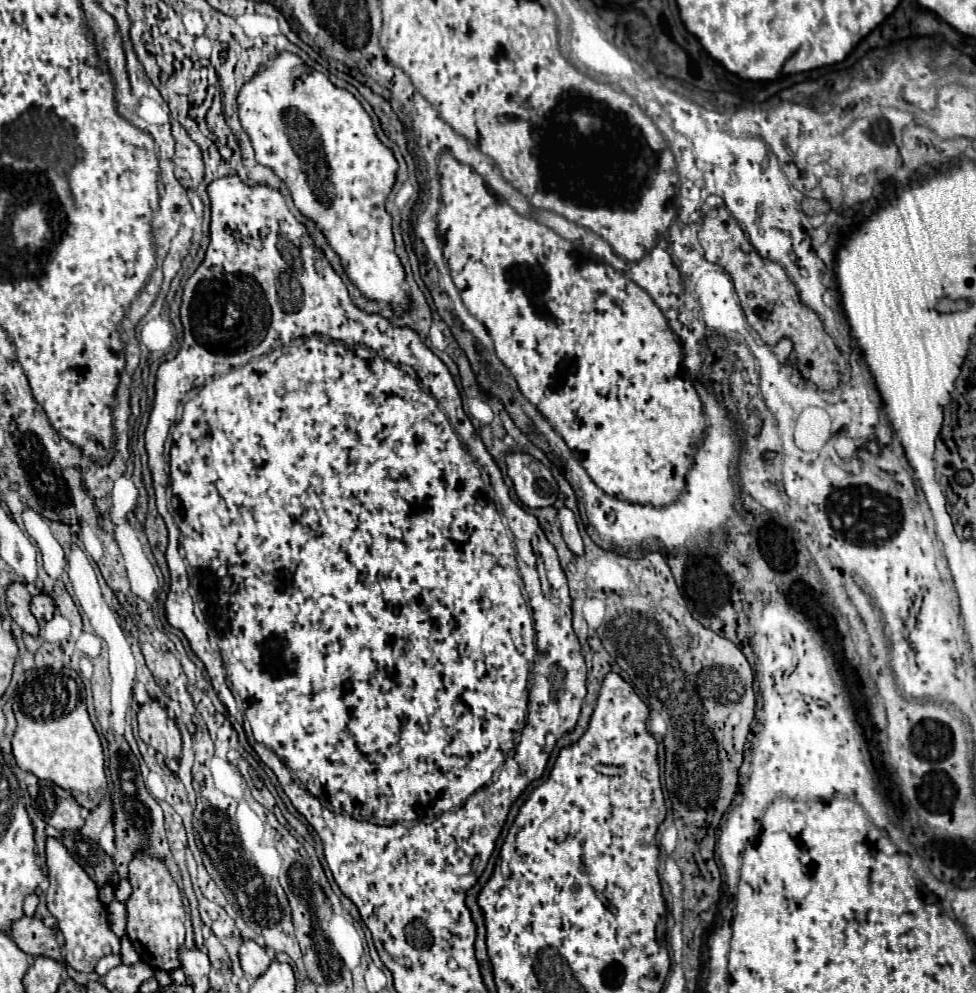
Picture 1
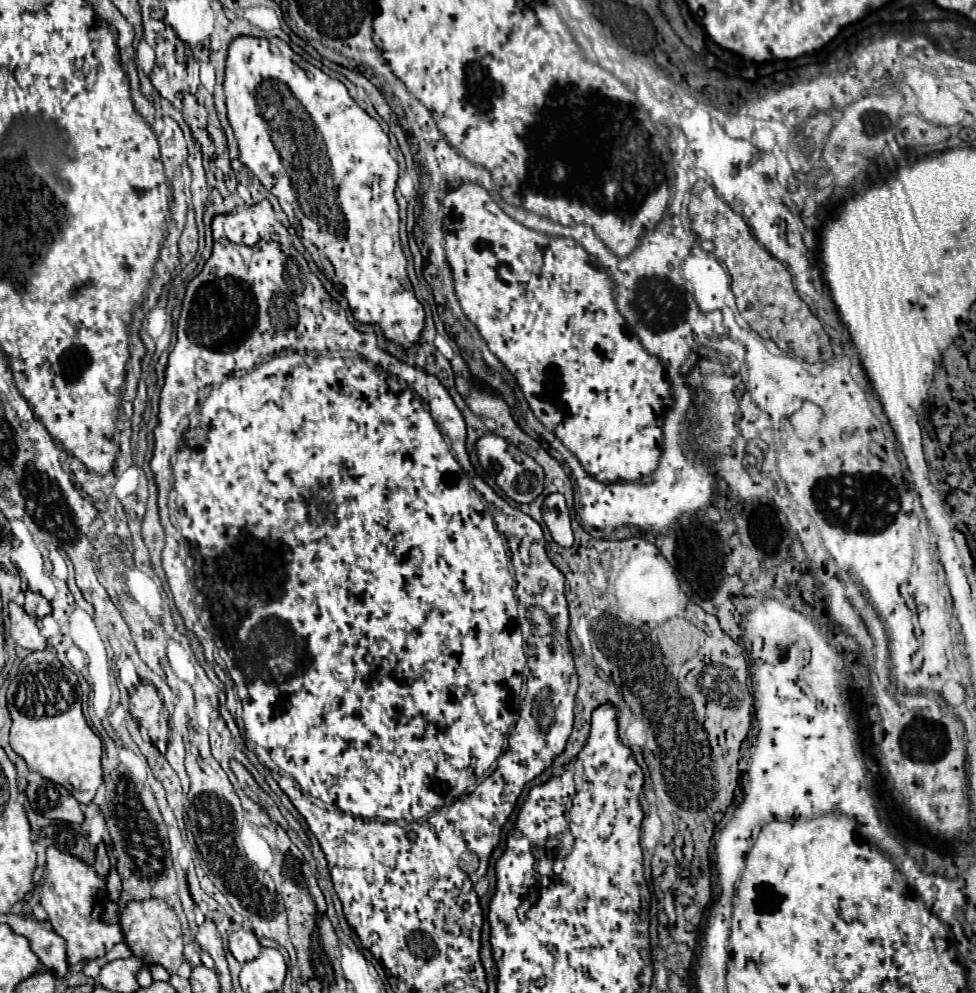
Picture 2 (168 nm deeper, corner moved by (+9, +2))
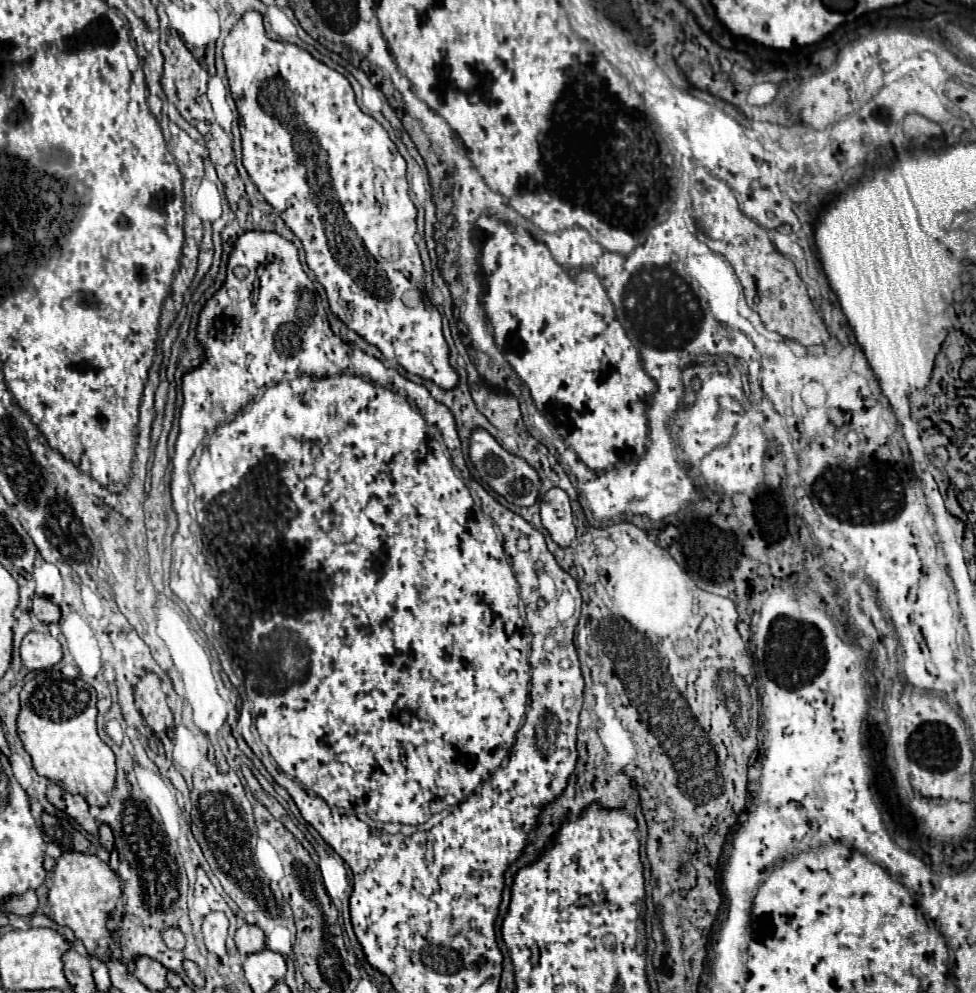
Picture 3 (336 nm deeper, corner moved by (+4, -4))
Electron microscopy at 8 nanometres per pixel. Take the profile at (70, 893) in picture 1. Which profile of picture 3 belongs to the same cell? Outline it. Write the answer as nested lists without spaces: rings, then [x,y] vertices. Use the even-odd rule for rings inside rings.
[[[65,852],[53,868],[53,880],[49,888],[49,918],[59,926],[69,926],[75,936],[83,940],[89,954],[107,950],[113,942],[107,920],[113,914],[117,900],[121,898],[121,890],[123,882],[107,862],[103,862],[95,854]]]

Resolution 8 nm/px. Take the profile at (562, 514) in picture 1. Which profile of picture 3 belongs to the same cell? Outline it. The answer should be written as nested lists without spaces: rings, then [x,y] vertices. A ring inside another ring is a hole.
[[[551,488],[541,498],[541,522],[543,528],[551,534],[553,542],[561,548],[567,548],[575,538],[573,514],[569,496],[561,488]]]

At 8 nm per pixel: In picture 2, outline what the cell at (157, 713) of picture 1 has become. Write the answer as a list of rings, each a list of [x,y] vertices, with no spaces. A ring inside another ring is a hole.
[[[140,684],[130,696],[130,714],[142,726],[150,740],[156,744],[168,740],[168,710],[162,706],[162,700],[156,694],[156,688],[150,684]]]

